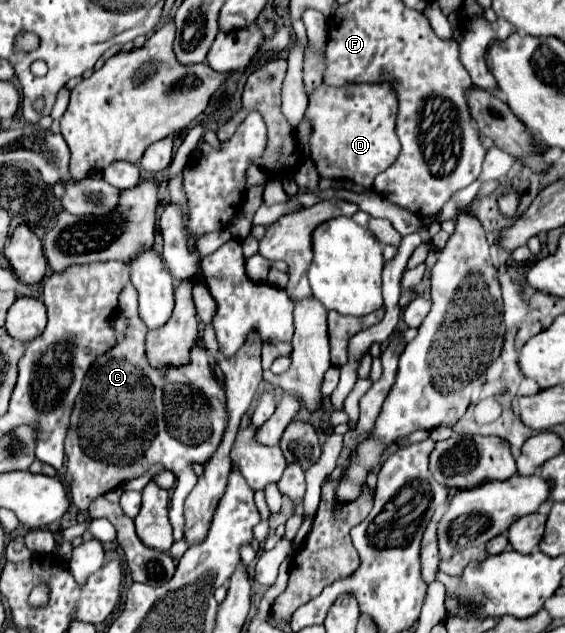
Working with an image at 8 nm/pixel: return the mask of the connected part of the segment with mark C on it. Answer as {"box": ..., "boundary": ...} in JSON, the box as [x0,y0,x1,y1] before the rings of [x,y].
{"box":[64,282,228,540],"boundary":[[[128,282],[120,292],[118,310],[122,316],[128,318],[128,328],[124,332],[124,338],[110,352],[102,354],[92,364],[92,368],[84,378],[82,390],[76,398],[76,406],[72,412],[68,436],[66,436],[64,484],[70,492],[74,506],[80,512],[88,512],[90,504],[98,496],[106,494],[112,488],[118,488],[126,480],[138,478],[148,470],[150,464],[160,462],[166,470],[176,474],[176,488],[173,490],[168,516],[174,528],[174,540],[180,540],[184,536],[184,526],[180,526],[180,514],[184,510],[184,500],[188,492],[194,488],[192,462],[204,464],[218,448],[218,442],[226,428],[228,416],[226,416],[224,390],[216,384],[208,356],[200,346],[192,348],[192,360],[186,366],[152,368],[148,364],[144,356],[144,338],[148,330],[144,322],[140,322],[138,318],[138,292],[132,286],[132,282]]]}

